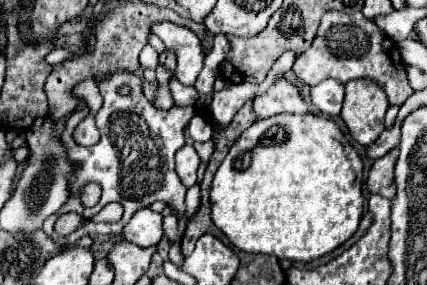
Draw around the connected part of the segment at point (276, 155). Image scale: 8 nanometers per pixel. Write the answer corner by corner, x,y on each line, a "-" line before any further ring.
313,113
273,115
255,121
219,165
211,187
211,217
215,227
241,251
307,263
333,251
357,231
363,215
361,183
361,157
343,137
337,123

